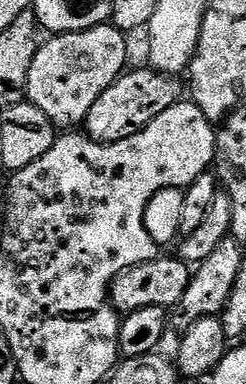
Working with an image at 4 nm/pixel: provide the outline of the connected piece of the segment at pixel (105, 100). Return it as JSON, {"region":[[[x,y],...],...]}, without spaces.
{"region":[[[151,68],[127,69],[107,90],[100,92],[100,100],[92,104],[92,112],[88,112],[84,123],[86,137],[94,142],[115,142],[140,132],[149,122],[156,120],[160,112],[172,108],[183,97],[184,86],[178,81],[177,77]]]}

